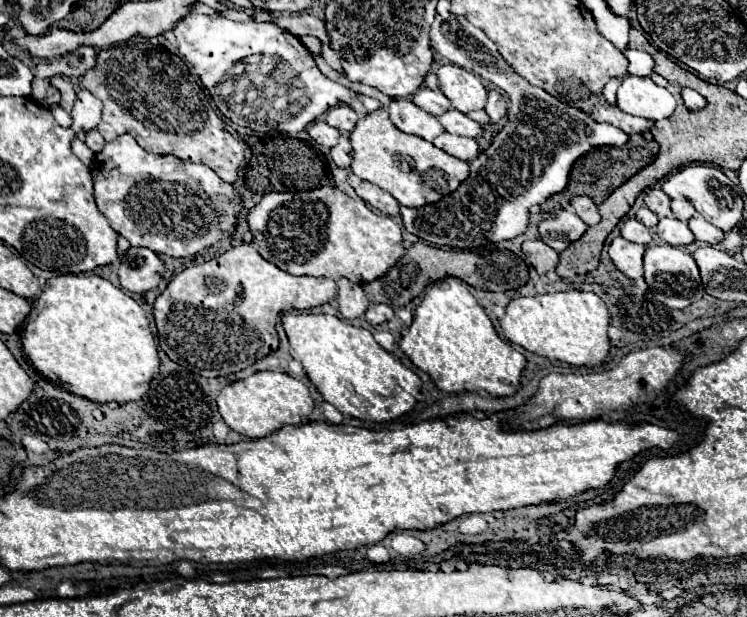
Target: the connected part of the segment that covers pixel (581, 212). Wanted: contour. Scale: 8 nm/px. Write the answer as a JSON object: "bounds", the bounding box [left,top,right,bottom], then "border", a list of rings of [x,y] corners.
{"bounds":[570,196,600,226],"border":[[[576,196],[570,200],[574,212],[588,224],[588,226],[594,226],[596,222],[600,222],[600,212],[598,212],[598,206],[588,198],[588,196]]]}

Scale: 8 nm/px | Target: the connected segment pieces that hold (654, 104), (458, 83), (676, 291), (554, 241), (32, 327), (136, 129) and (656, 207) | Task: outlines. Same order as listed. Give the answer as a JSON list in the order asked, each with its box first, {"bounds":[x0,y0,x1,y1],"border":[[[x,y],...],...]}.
[{"bounds":[618,76,676,120],"border":[[[626,76],[618,88],[618,106],[632,116],[642,116],[648,120],[664,120],[672,116],[676,100],[666,88],[654,84],[650,76]]]},{"bounds":[436,64,486,112],"border":[[[444,64],[436,72],[440,80],[440,90],[442,94],[452,102],[452,106],[460,112],[470,112],[470,110],[482,110],[486,106],[486,88],[482,80],[454,64]]]},{"bounds":[644,244,704,308],"border":[[[658,244],[648,246],[644,252],[644,280],[654,294],[658,302],[662,302],[668,308],[686,308],[688,304],[700,300],[704,296],[702,280],[698,274],[698,266],[692,258],[692,254],[684,252],[682,248],[670,246],[670,244]]]},{"bounds":[538,210,588,252],"border":[[[560,210],[554,218],[546,218],[538,222],[540,240],[546,242],[556,252],[568,248],[576,238],[580,238],[580,234],[584,234],[586,228],[588,226],[574,212],[568,210]]]},{"bounds":[20,272,160,404],"border":[[[92,272],[50,278],[38,298],[38,304],[34,302],[34,308],[24,322],[20,336],[24,340],[22,348],[38,372],[42,372],[50,382],[92,402],[124,404],[140,400],[160,368],[158,346],[154,334],[150,332],[144,310],[112,282]]]},{"bounds":[82,44,246,180],"border":[[[150,44],[134,48],[112,46],[98,52],[96,66],[82,76],[82,86],[104,102],[102,122],[98,124],[104,140],[114,140],[128,132],[152,154],[176,154],[182,160],[202,162],[222,180],[236,180],[246,144],[226,130],[224,122],[214,112],[210,96],[190,74],[180,56]]]},{"bounds":[644,188,672,216],"border":[[[646,188],[644,190],[644,206],[650,208],[658,216],[672,216],[670,198],[662,192],[662,188]]]}]

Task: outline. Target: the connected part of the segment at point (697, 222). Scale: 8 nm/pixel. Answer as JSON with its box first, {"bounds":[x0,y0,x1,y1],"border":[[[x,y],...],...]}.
{"bounds":[688,212,724,244],"border":[[[698,212],[688,220],[688,228],[694,232],[696,240],[706,242],[706,244],[718,244],[724,238],[724,232],[716,226],[712,226],[704,216],[700,216]]]}

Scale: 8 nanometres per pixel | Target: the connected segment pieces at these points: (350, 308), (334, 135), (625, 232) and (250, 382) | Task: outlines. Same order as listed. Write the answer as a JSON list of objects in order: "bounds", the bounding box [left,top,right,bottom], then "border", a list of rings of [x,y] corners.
[{"bounds":[338,278,368,320],"border":[[[346,278],[338,280],[338,310],[344,318],[354,320],[364,316],[368,308],[368,298],[358,284],[352,284]]]},{"bounds":[308,120,340,148],"border":[[[324,120],[314,122],[314,124],[310,126],[310,130],[308,130],[308,132],[310,132],[310,136],[312,136],[318,144],[328,146],[328,148],[336,146],[336,144],[338,144],[338,138],[340,138],[340,132],[338,132],[336,128],[328,126]]]},{"bounds":[620,218,652,246],"border":[[[628,218],[628,220],[622,224],[620,236],[626,238],[626,240],[630,240],[630,242],[642,244],[642,246],[652,244],[652,232],[650,232],[642,222],[638,222],[636,218]]]},{"bounds":[218,372,314,438],"border":[[[256,372],[244,380],[224,386],[218,394],[218,412],[224,422],[246,438],[264,438],[286,424],[302,424],[314,410],[308,388],[282,372]]]}]

